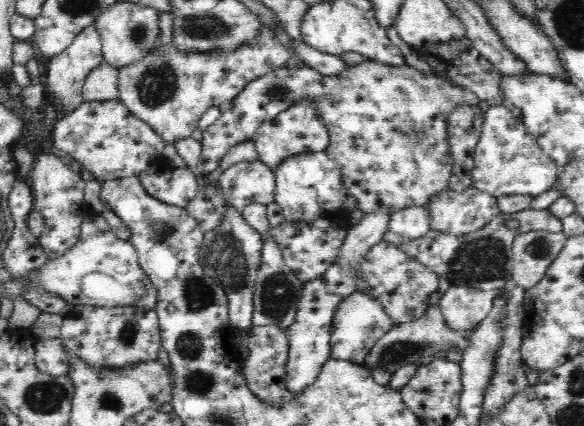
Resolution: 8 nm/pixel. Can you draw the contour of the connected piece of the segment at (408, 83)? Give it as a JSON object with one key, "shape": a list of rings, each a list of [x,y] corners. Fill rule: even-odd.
{"shape":[[[364,59],[358,64],[349,65],[345,71],[334,76],[323,75],[310,67],[286,66],[259,76],[247,85],[234,98],[233,106],[223,112],[212,126],[203,130],[200,170],[204,174],[216,170],[220,160],[233,146],[253,140],[263,122],[274,120],[278,114],[297,104],[300,98],[309,96],[316,103],[318,115],[329,132],[329,143],[325,151],[342,171],[347,196],[357,199],[357,207],[365,215],[380,208],[400,210],[413,206],[424,207],[434,194],[445,190],[454,164],[448,146],[446,120],[459,105],[478,105],[481,102],[471,90],[460,85],[450,85],[432,70],[424,72],[410,65],[398,67],[374,59]]]}

